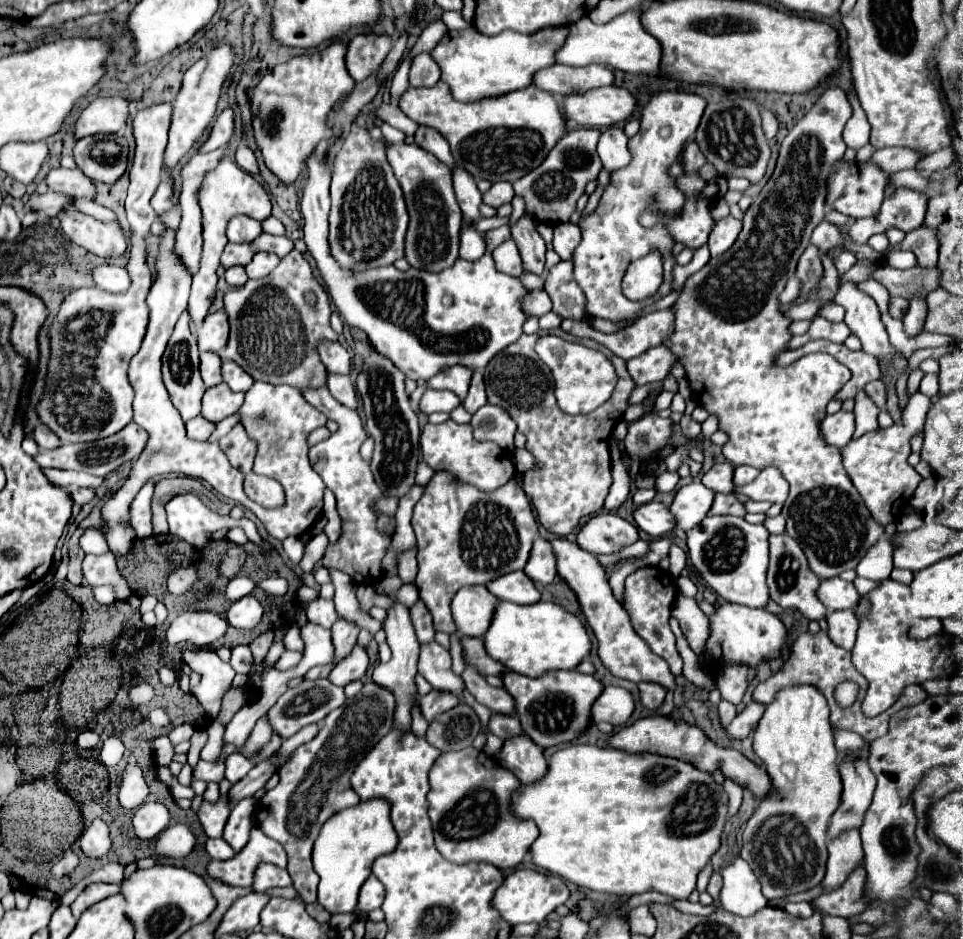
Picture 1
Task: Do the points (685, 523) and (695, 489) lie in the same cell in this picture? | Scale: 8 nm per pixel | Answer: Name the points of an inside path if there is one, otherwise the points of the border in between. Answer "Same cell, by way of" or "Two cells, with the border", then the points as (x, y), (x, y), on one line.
Same cell, by way of (692, 506)

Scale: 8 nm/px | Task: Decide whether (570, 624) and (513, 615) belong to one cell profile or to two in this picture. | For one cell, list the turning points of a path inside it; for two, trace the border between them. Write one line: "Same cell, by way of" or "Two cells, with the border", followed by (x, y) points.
Same cell, by way of (511, 626)

